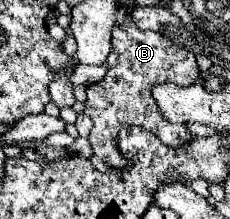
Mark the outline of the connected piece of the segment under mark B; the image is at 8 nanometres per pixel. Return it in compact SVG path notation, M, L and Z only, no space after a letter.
M129 17L125 19L123 25L113 27L113 49L119 55L117 65L109 67L107 75L101 81L87 87L85 115L89 115L93 121L93 129L89 135L93 153L109 167L123 169L128 161L115 147L115 139L121 127L125 125L139 125L147 131L153 131L165 145L175 149L193 141L193 135L185 123L169 123L167 119L163 119L151 91L155 85L163 83L175 83L179 87L193 85L199 75L199 65L195 61L195 55L159 33L139 31L135 21Z

